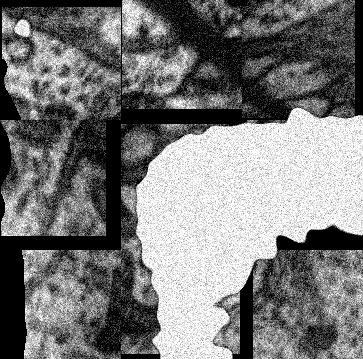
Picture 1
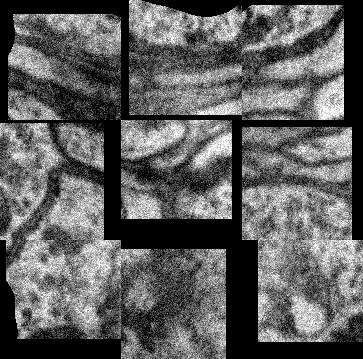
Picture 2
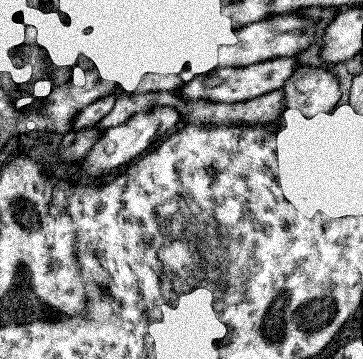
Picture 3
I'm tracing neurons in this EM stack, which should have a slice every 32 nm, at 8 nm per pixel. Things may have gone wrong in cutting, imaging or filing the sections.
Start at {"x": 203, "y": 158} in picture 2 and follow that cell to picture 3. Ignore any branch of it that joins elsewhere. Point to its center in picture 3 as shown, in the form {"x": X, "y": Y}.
{"x": 122, "y": 144}

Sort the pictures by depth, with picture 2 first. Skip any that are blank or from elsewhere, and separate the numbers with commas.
2, 3, 1

